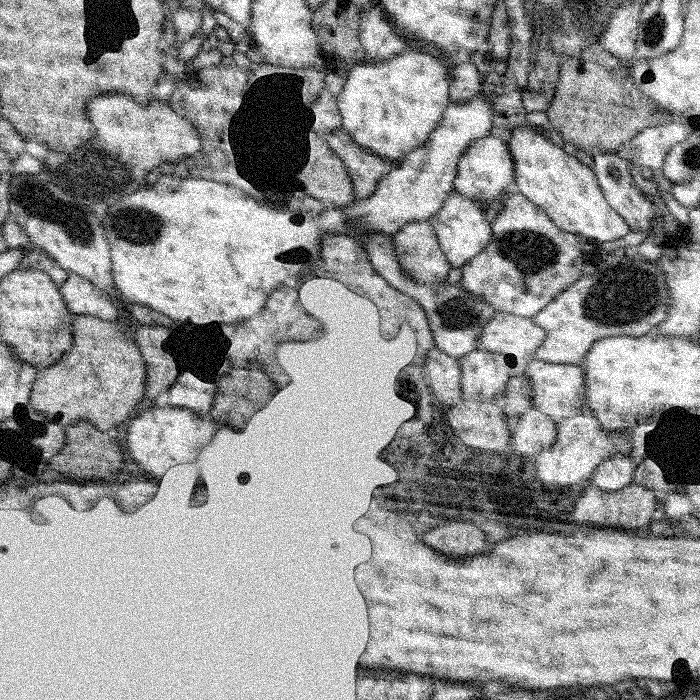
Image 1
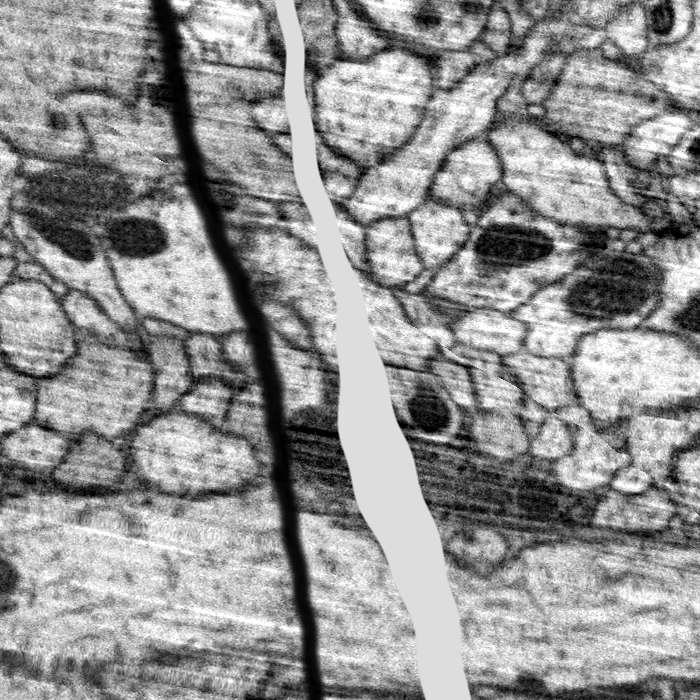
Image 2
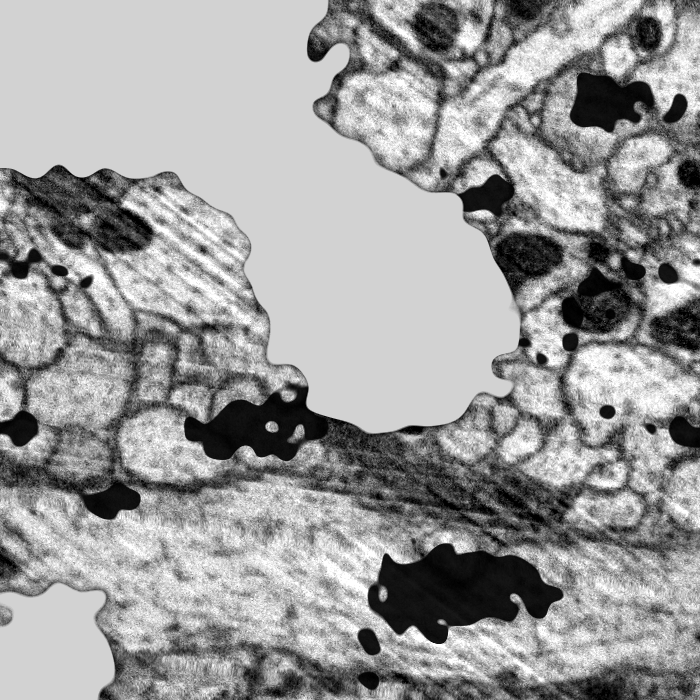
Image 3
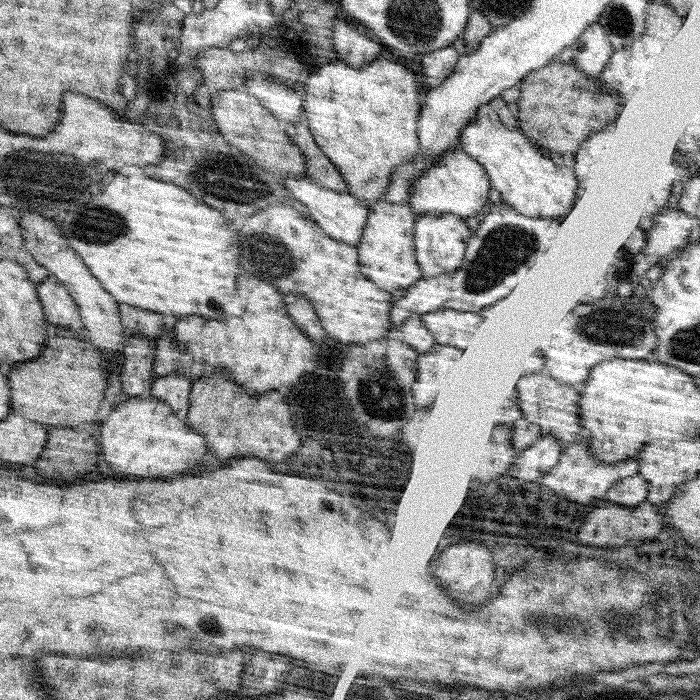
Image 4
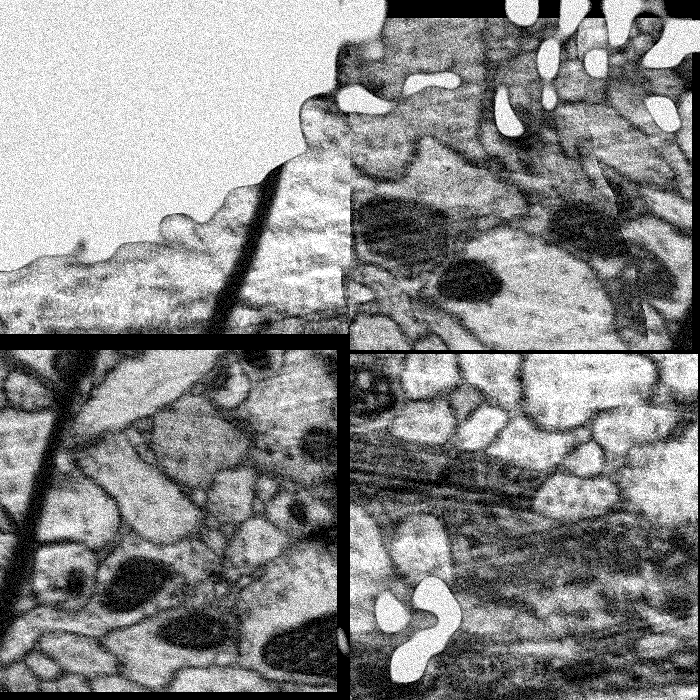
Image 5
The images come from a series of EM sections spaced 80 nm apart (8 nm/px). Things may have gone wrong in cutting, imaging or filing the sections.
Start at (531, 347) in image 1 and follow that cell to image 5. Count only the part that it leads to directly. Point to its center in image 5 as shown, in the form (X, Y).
(80, 654)

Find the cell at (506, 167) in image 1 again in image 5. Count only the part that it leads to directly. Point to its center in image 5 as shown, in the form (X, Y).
(75, 509)

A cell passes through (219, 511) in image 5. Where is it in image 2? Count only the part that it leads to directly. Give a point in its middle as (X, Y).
(656, 138)

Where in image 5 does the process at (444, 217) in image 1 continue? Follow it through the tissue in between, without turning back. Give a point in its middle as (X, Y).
(66, 570)

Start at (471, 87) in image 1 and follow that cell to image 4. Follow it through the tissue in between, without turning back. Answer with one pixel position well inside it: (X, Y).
(438, 67)

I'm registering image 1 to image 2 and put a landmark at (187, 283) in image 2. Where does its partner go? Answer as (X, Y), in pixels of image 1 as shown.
(176, 275)

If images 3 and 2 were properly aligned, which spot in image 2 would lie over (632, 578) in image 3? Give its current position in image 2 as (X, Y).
(658, 582)

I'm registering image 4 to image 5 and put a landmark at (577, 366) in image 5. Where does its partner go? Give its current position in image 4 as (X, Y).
(623, 401)

